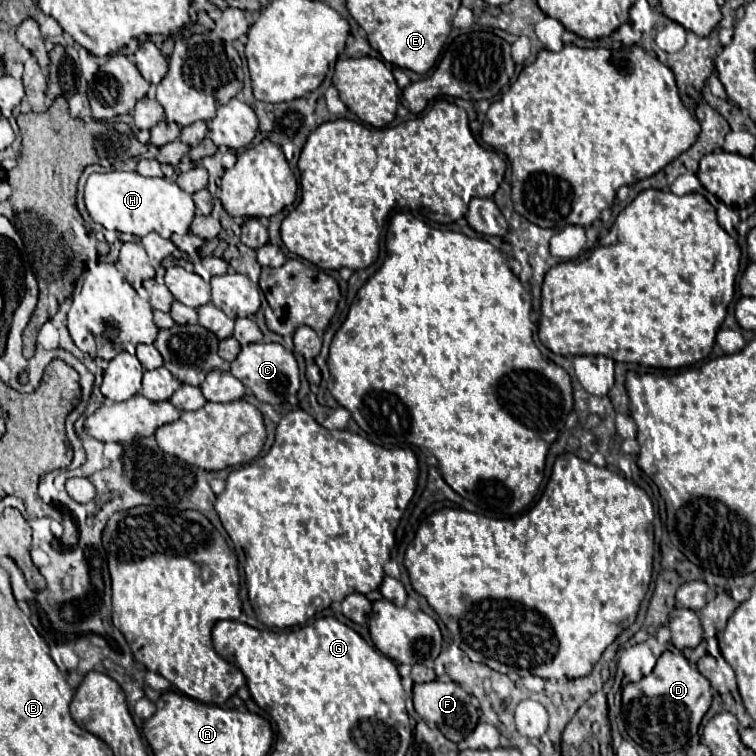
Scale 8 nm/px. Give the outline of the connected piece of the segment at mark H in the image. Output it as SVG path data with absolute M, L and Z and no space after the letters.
M161 164L162 177L142 177L138 173L110 171L110 173L92 173L86 181L84 201L90 217L104 225L106 229L130 233L144 237L150 231L168 239L178 233L184 235L190 229L194 219L194 201L190 193L182 191L176 185L177 174L170 164Z

